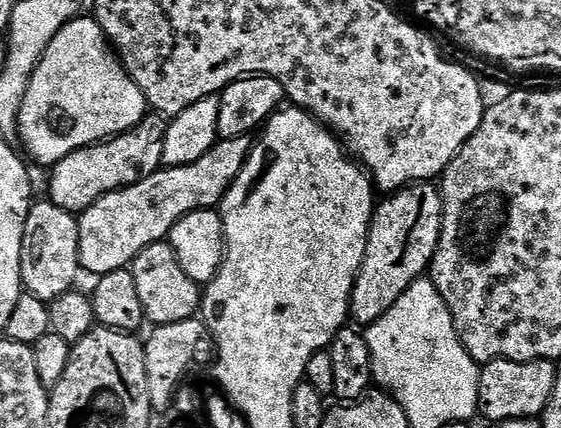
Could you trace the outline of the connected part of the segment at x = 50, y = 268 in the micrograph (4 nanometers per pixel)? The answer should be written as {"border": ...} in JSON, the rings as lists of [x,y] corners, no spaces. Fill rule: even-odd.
{"border":[[[50,200],[36,201],[25,220],[23,249],[31,252],[34,246],[36,258],[24,257],[23,281],[26,289],[50,304],[55,298],[72,289],[74,280],[81,274],[79,265],[79,219],[65,208],[57,208]]]}

